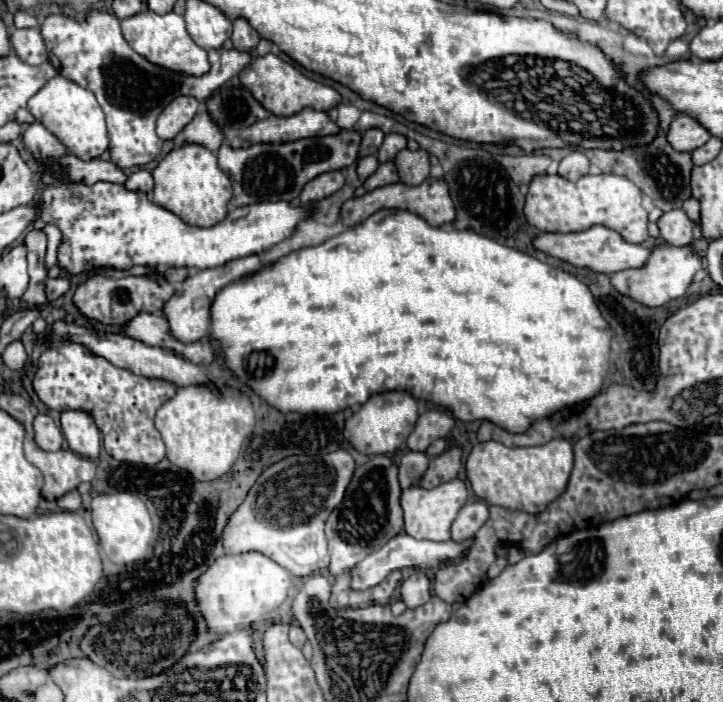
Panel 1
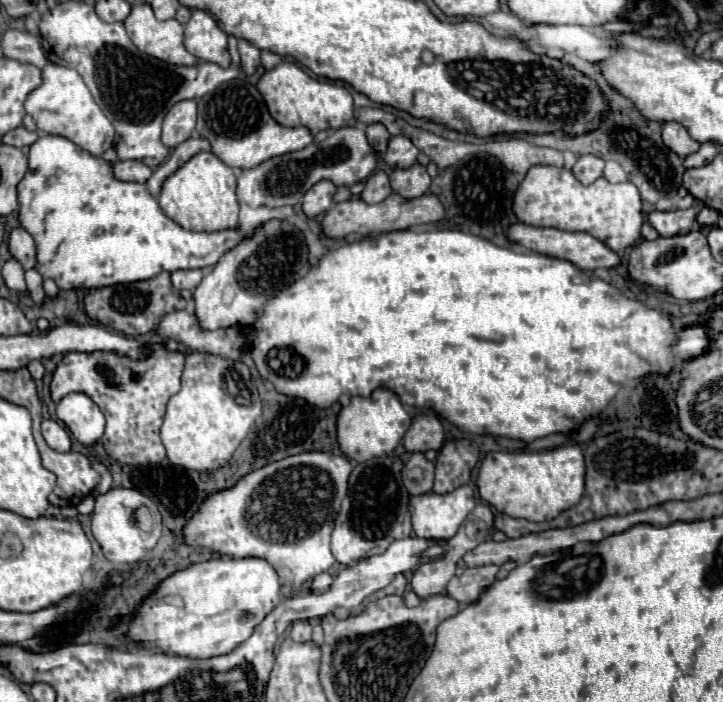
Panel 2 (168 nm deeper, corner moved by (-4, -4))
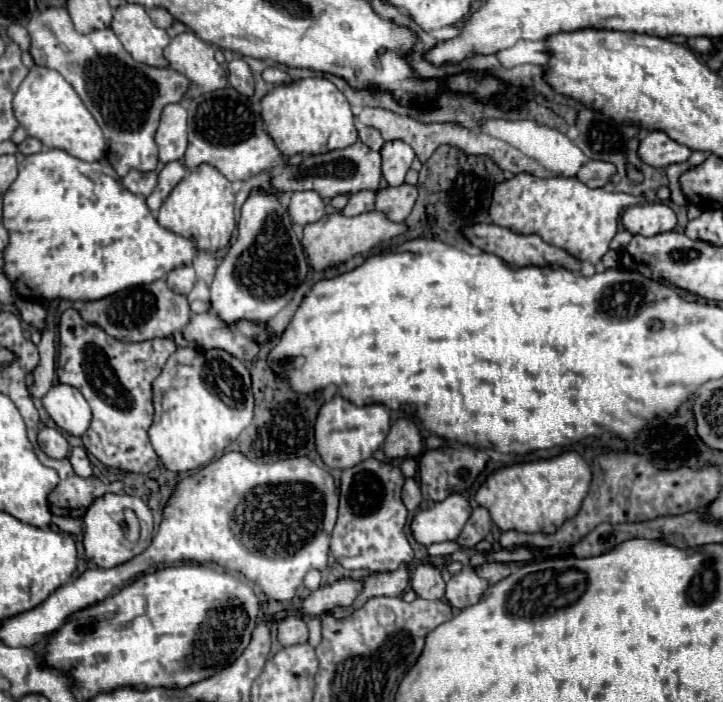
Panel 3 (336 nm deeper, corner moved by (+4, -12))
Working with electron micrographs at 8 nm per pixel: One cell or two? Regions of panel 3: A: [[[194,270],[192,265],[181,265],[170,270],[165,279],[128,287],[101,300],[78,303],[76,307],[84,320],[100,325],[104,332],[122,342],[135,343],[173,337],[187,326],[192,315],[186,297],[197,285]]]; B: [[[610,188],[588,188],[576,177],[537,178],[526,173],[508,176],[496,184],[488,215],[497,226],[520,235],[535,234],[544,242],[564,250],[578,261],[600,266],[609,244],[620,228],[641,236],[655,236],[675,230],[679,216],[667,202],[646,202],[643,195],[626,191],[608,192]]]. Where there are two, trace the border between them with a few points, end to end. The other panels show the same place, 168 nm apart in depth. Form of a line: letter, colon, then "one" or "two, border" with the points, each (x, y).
A: two, border (165, 278), (167, 285), (171, 289), (186, 295)
B: two, border (645, 202), (629, 204), (621, 212), (619, 221), (621, 227)

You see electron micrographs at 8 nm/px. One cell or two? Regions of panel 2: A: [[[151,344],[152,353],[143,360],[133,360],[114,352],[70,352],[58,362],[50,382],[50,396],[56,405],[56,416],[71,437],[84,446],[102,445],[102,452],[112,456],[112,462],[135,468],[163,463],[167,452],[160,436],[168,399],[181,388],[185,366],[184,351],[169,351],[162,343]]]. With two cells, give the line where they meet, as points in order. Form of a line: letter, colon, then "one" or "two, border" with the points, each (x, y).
A: two, border (57, 403), (72, 391), (80, 391), (87, 395), (104, 416), (101, 443)

